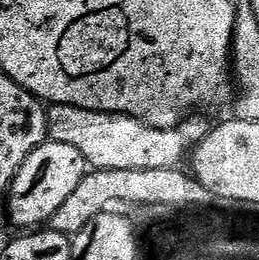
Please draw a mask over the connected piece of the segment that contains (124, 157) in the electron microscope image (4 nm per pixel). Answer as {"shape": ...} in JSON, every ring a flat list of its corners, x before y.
{"shape":[[69,104,47,106,47,136,57,144,69,144,85,156,88,167,97,170,109,168,176,168,196,146,205,140,209,123,195,112,176,126,158,130,141,120,124,114,93,112,85,108,73,108]]}

